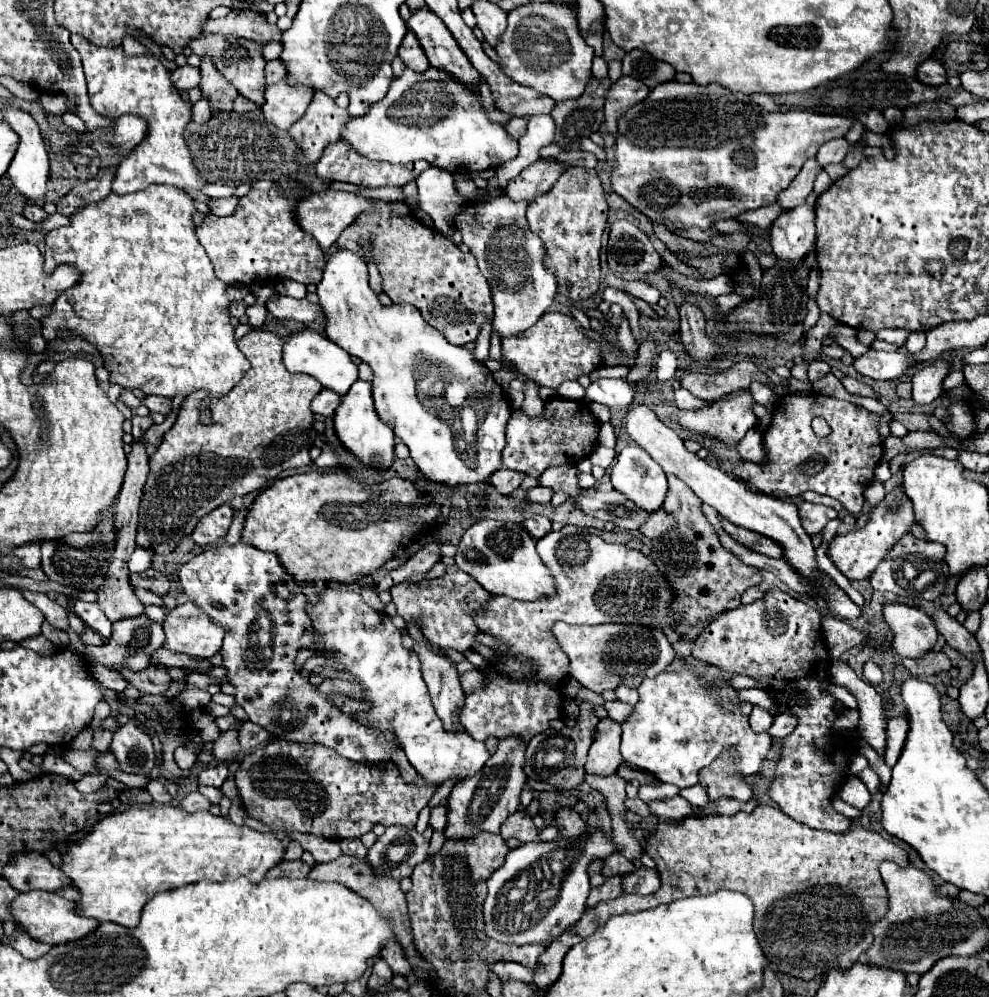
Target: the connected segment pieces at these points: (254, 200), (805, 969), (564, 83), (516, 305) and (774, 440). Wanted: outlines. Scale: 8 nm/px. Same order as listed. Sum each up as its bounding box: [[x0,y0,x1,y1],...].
[[195,179,325,285],[569,805,909,981],[497,3,593,101],[455,195,557,337],[733,393,883,513]]

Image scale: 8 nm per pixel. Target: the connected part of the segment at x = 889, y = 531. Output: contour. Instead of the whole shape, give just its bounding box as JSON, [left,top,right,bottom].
[827,493,915,581]

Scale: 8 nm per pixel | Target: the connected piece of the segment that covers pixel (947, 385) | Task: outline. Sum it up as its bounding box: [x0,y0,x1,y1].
[943,371,963,391]

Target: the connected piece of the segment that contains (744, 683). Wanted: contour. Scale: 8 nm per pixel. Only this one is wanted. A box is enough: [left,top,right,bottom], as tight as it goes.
[731,675,761,689]

